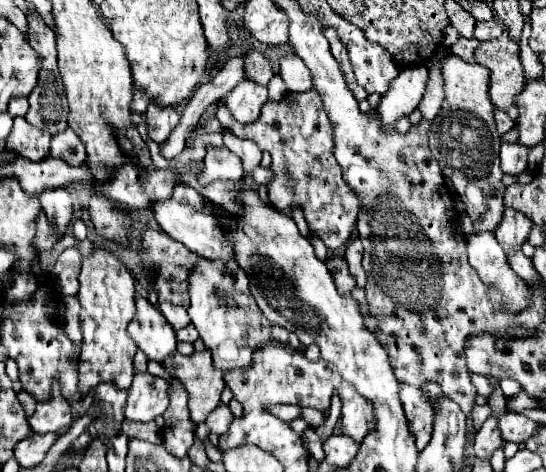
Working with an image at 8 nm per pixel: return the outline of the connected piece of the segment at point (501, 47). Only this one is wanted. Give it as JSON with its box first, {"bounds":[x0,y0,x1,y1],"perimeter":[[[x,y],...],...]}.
{"bounds":[475,32,527,120],"perimeter":[[[503,32],[499,38],[481,42],[475,50],[475,62],[483,64],[491,72],[489,96],[495,108],[517,120],[519,112],[515,106],[515,96],[521,94],[527,84],[517,42],[509,36],[509,32]]]}

